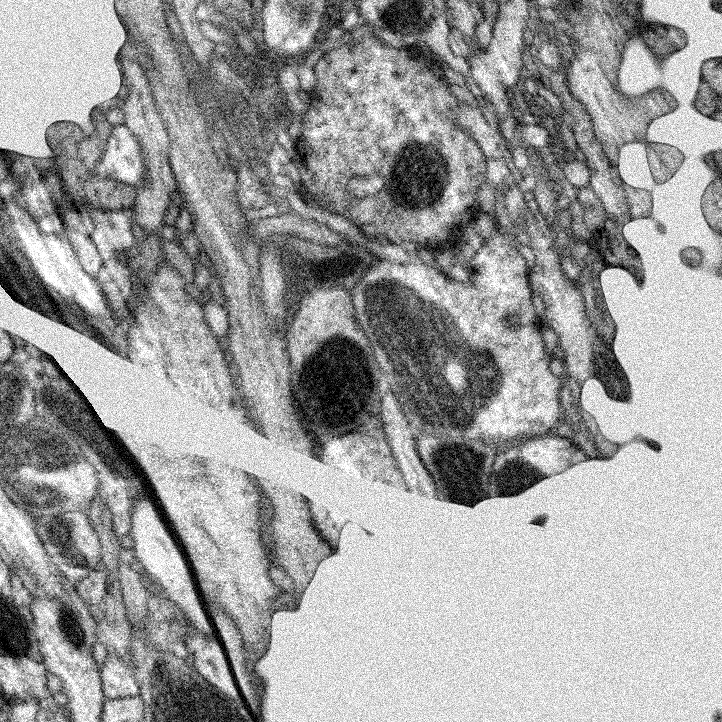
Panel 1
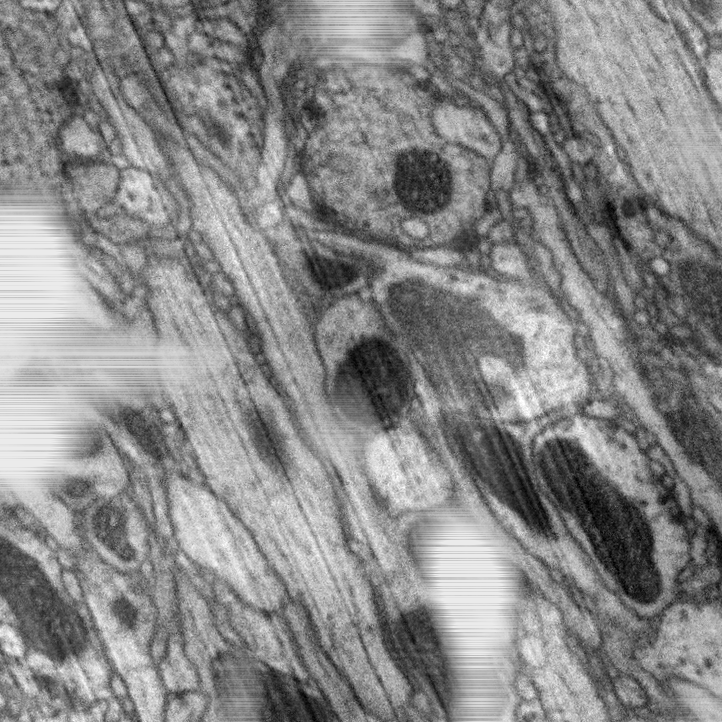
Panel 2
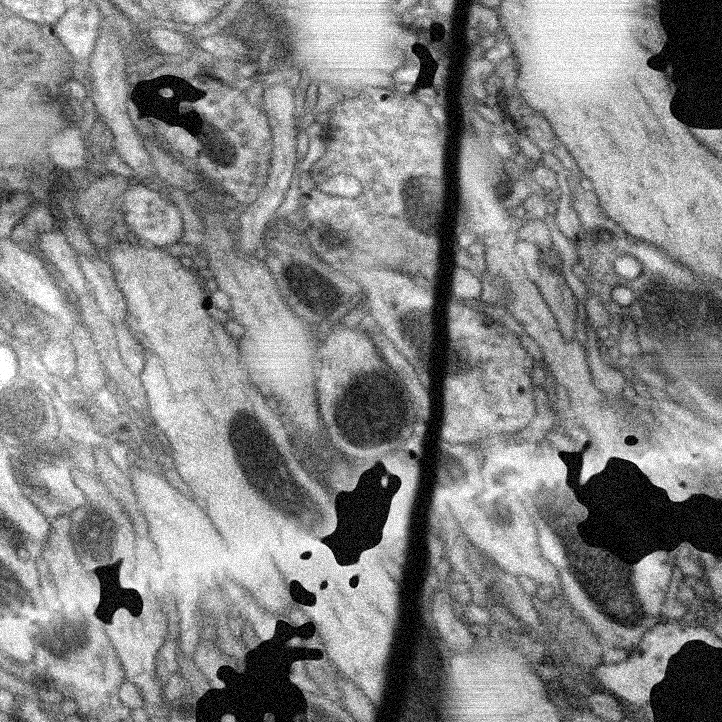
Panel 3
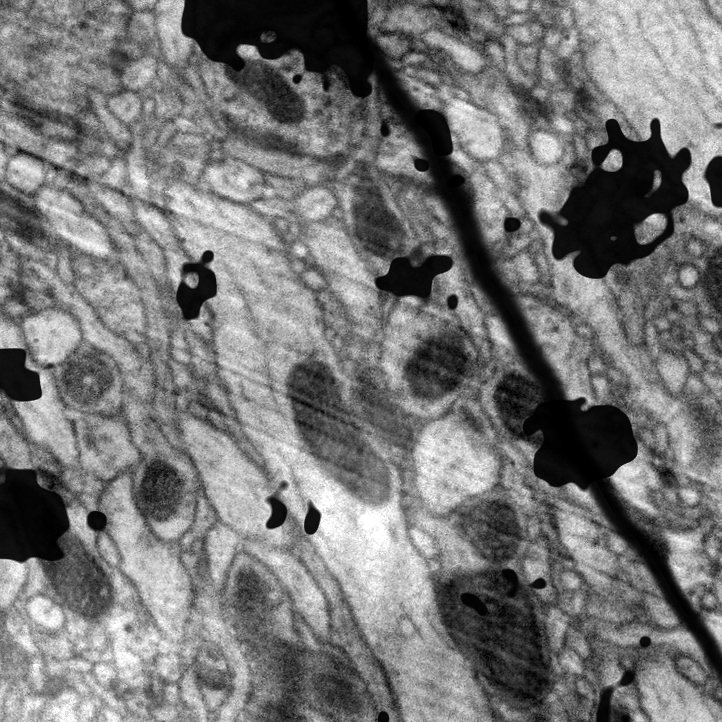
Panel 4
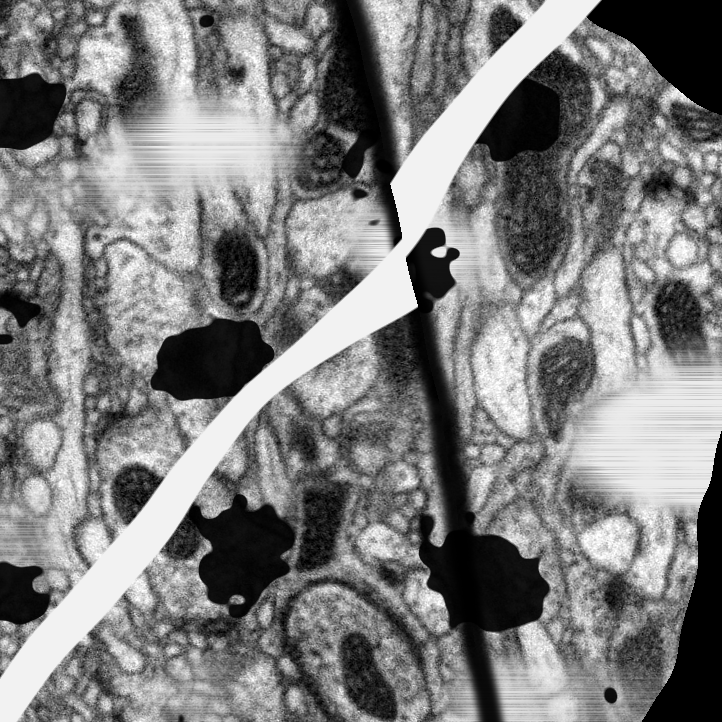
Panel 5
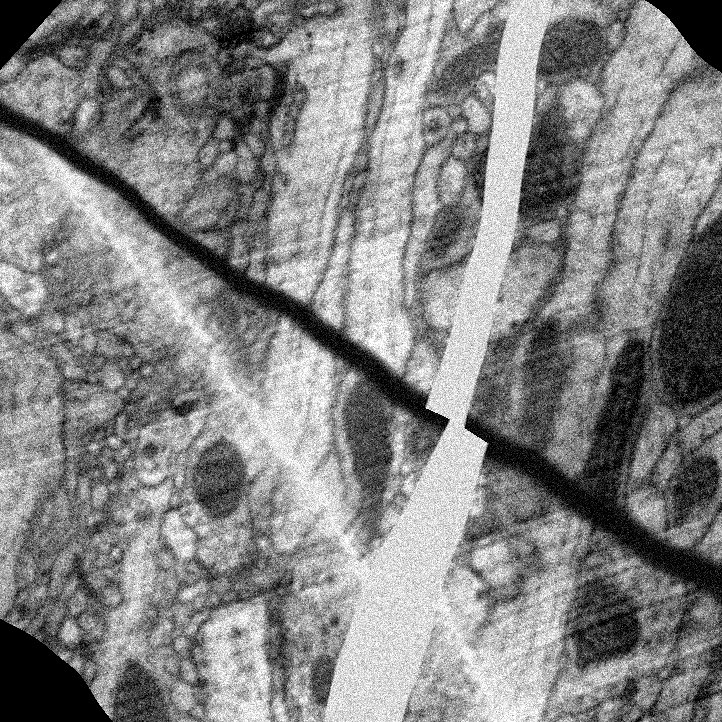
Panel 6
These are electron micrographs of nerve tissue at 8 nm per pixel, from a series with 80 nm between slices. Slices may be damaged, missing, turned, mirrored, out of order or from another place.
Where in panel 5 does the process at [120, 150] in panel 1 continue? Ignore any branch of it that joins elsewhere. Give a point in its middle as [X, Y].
[427, 596]

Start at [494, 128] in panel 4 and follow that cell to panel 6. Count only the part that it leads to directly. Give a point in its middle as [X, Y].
[181, 541]

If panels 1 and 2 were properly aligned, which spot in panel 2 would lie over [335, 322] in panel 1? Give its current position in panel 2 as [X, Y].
[362, 321]

